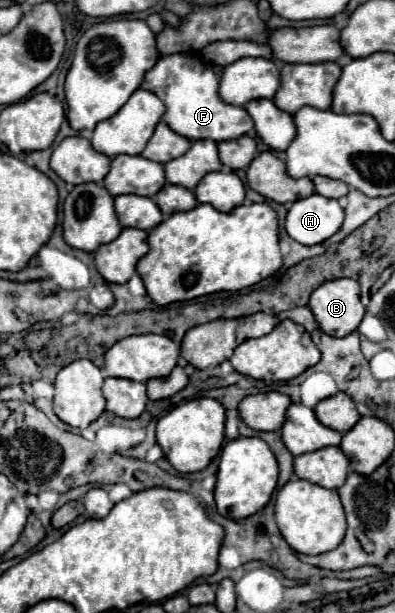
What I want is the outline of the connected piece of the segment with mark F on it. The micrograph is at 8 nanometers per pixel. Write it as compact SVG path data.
M199 55L159 57L155 67L145 73L141 83L141 89L155 93L165 103L165 113L161 119L177 135L183 135L191 141L211 139L215 143L239 139L241 135L253 129L253 119L243 107L223 103L217 95L217 87L219 87L217 75L201 61Z

